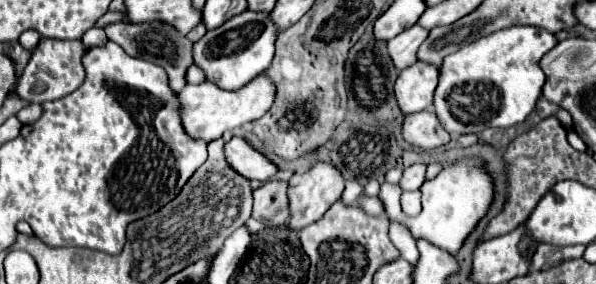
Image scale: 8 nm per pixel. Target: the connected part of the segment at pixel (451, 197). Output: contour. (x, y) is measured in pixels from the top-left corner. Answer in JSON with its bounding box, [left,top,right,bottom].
[379,159,493,253]

